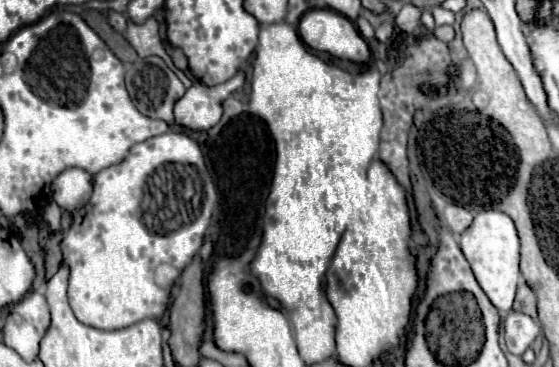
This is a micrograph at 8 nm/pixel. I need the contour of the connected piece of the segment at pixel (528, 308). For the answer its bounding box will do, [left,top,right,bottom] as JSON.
[514,280,538,320]

